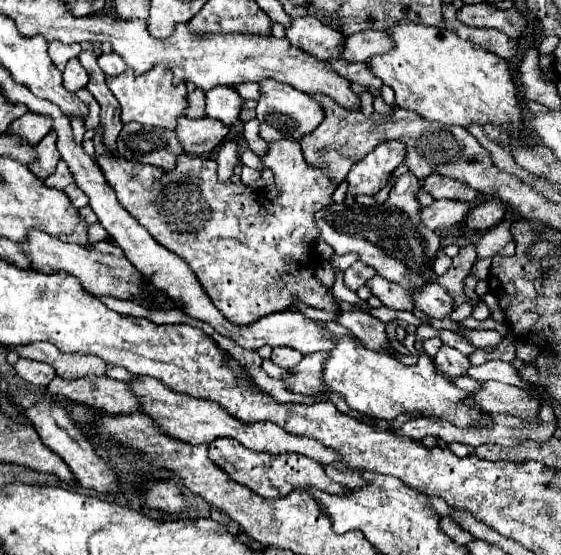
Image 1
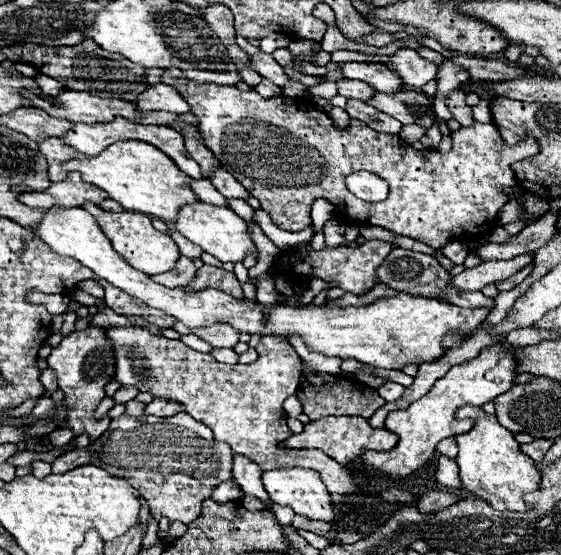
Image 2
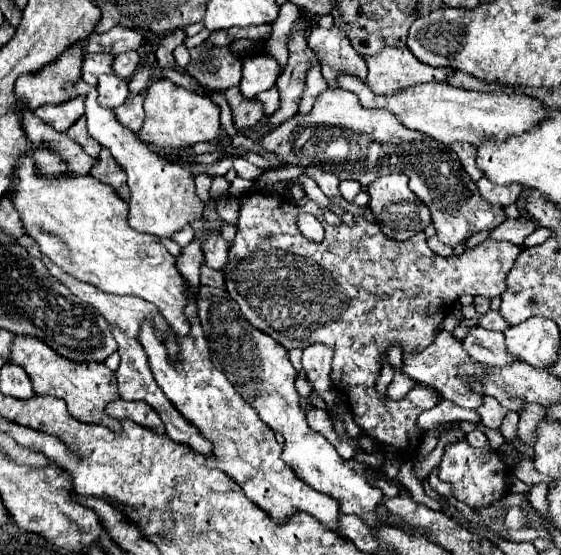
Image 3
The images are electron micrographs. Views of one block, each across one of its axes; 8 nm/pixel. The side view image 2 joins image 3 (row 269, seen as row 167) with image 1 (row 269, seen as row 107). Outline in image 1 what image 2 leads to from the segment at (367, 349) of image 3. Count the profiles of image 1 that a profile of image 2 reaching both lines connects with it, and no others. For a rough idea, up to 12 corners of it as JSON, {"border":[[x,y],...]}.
{"border":[[94,136],[118,202],[234,324],[304,304],[336,184],[296,140],[260,157],[276,200]]}

